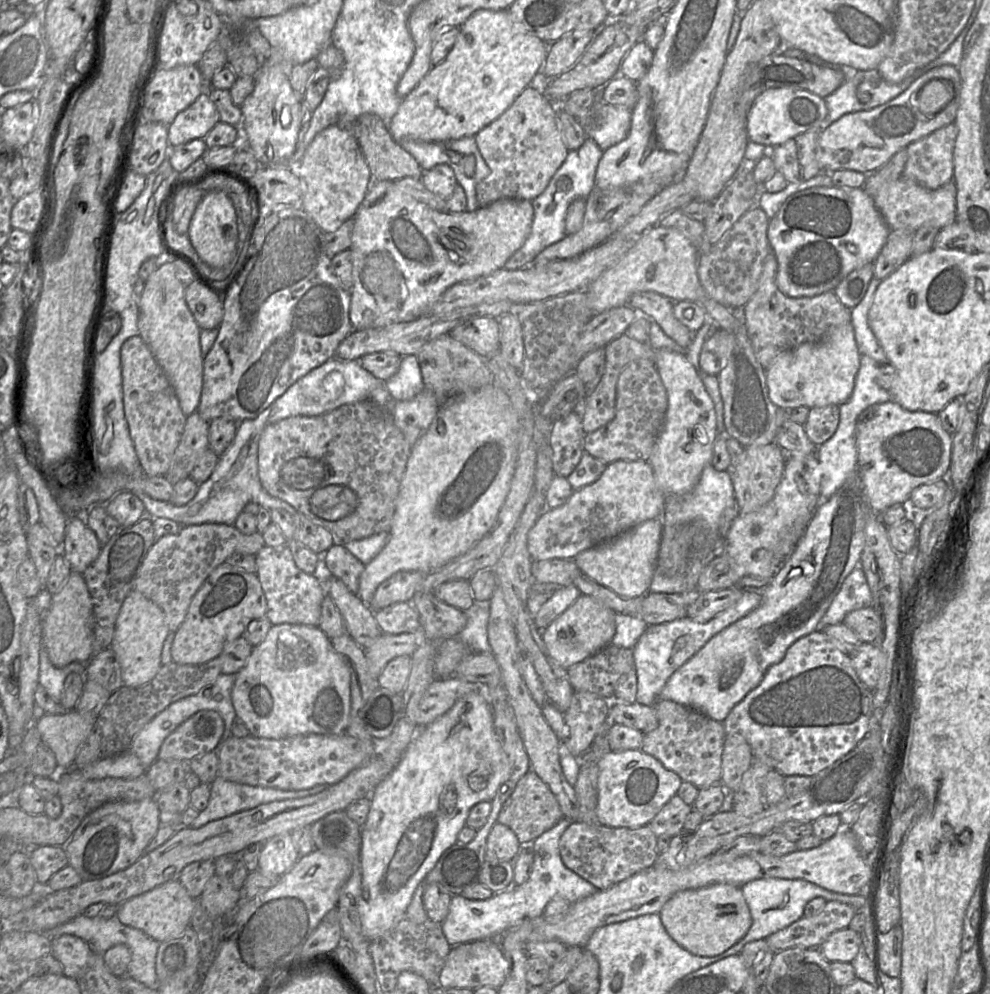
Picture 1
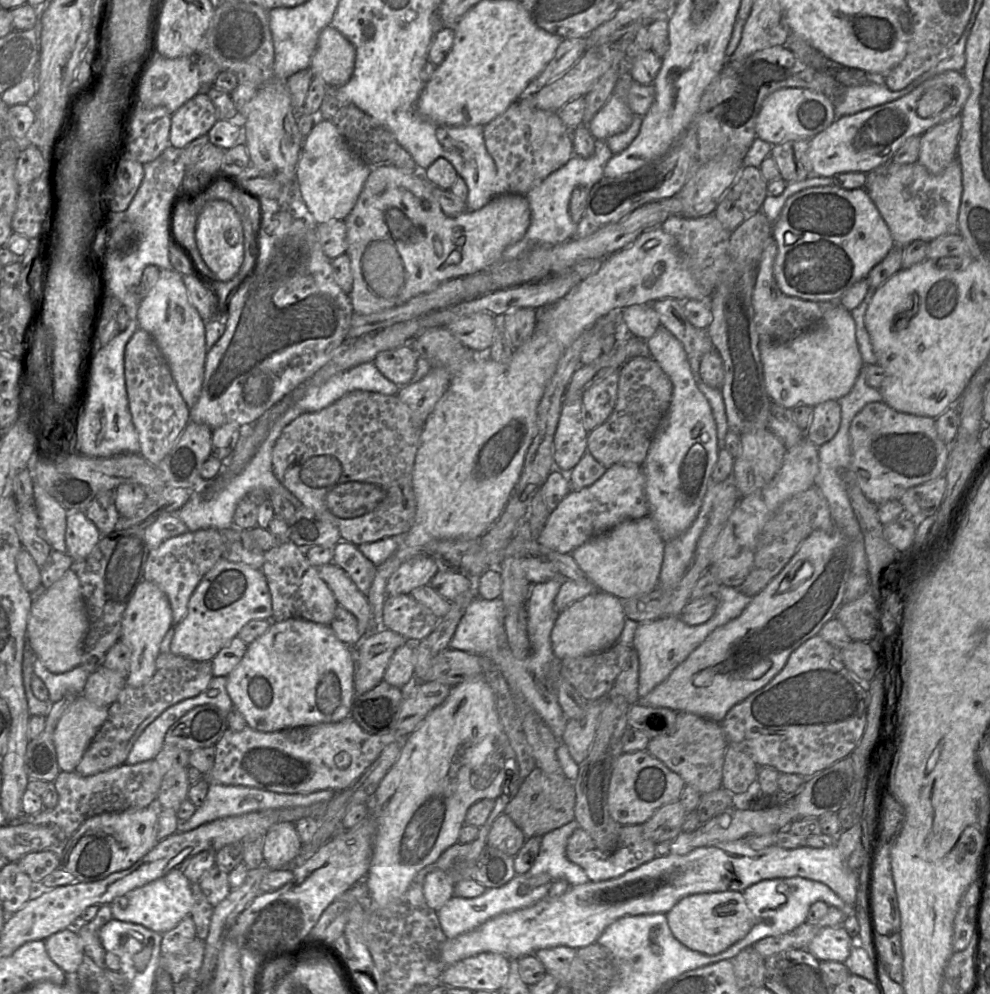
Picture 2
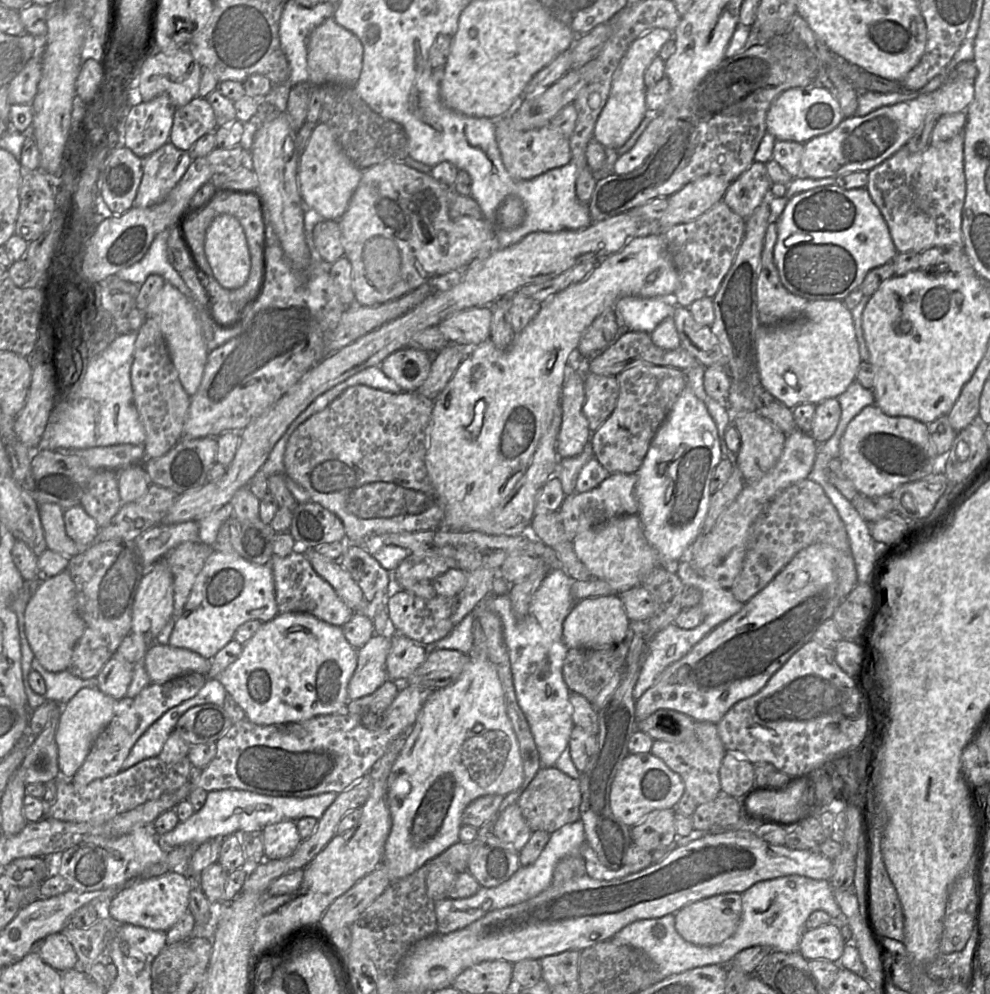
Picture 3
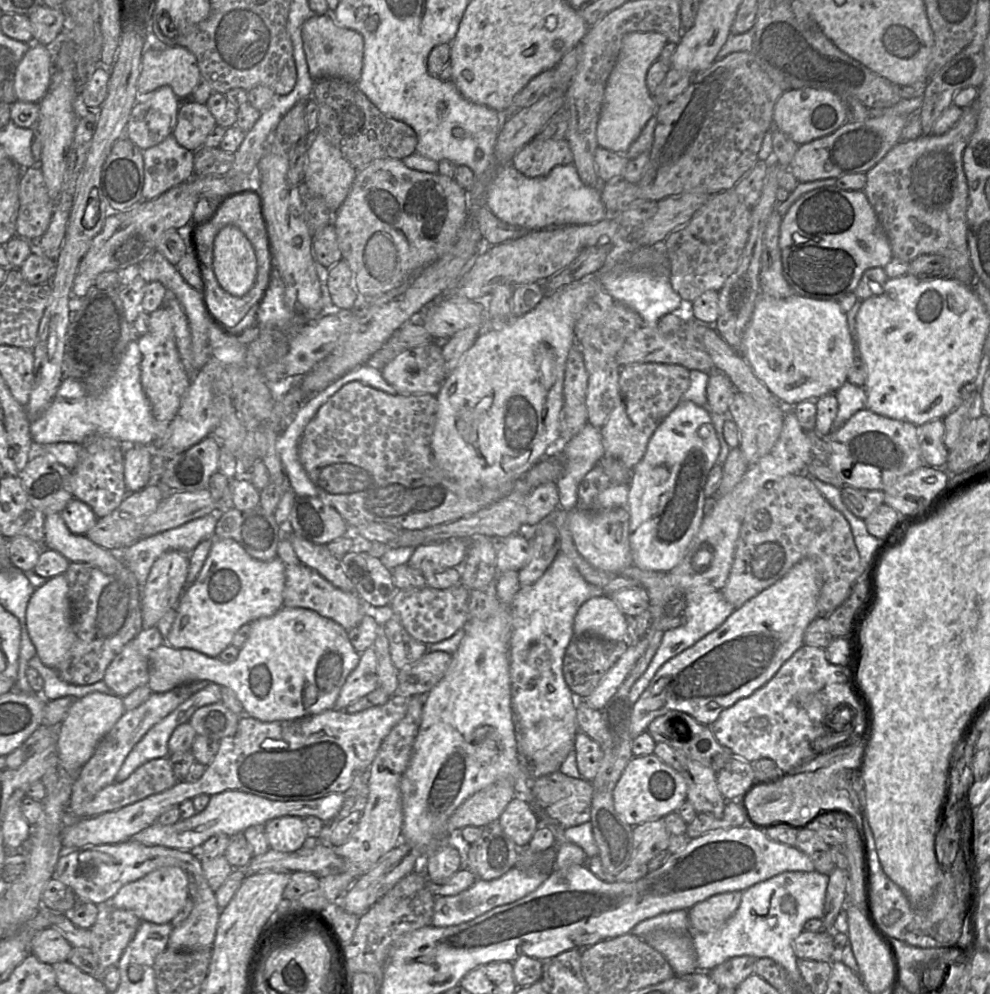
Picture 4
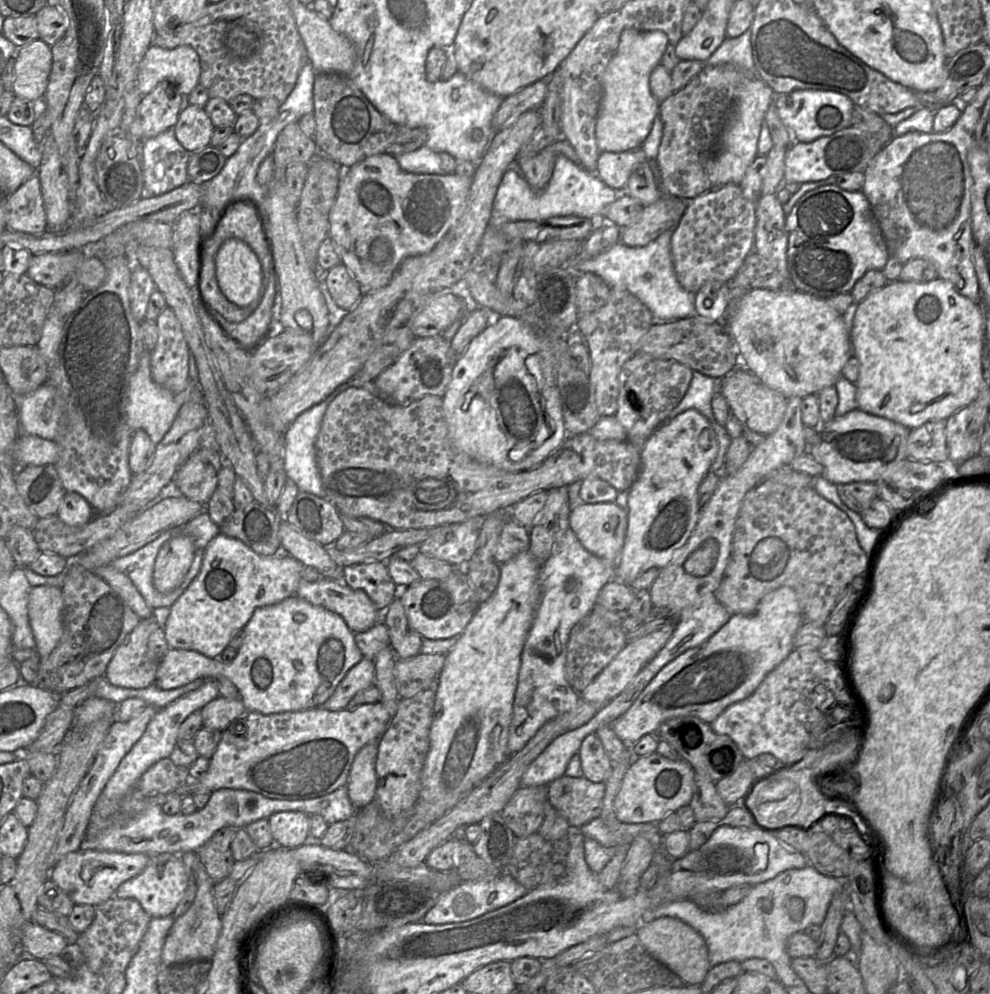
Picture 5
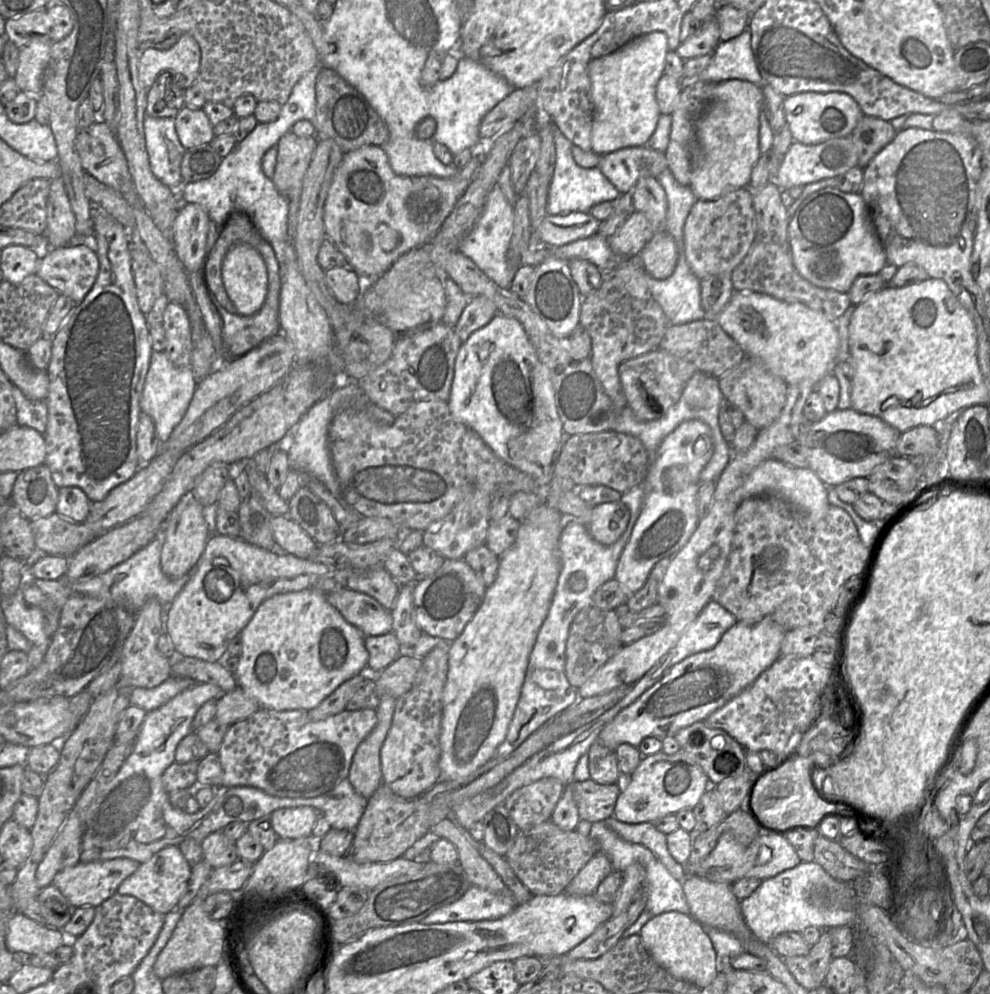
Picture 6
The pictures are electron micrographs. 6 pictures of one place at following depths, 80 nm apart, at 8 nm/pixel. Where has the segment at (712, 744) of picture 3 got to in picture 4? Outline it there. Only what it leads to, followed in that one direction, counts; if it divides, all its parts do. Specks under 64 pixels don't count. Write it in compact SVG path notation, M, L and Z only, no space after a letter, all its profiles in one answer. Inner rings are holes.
M656 743L653 754L679 772L687 785L687 800L696 813L721 817L727 800L717 787L717 773L666 743Z

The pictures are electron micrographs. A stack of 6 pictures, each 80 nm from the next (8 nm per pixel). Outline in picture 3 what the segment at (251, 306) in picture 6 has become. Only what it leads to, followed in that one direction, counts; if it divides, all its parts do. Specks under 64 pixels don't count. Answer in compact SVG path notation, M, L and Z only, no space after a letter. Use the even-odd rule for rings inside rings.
M221 214L209 225L204 241L204 251L215 279L226 289L238 289L248 280L251 260L243 227L232 215Z

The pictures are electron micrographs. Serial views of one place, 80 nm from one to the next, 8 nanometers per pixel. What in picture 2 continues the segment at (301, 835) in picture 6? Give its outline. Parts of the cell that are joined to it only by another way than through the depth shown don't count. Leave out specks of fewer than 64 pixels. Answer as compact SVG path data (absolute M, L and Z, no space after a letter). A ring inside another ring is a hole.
M295 823L275 824L264 835L263 865L271 870L289 868L300 853L301 845Z

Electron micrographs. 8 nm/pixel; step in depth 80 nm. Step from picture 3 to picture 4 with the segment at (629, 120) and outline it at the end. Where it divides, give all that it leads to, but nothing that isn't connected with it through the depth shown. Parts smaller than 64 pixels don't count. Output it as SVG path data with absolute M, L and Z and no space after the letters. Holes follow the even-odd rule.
M630 32L623 36L619 56L605 87L596 127L598 146L615 153L627 152L648 120L655 116L657 105L647 89L646 74L667 43L666 36L658 32Z

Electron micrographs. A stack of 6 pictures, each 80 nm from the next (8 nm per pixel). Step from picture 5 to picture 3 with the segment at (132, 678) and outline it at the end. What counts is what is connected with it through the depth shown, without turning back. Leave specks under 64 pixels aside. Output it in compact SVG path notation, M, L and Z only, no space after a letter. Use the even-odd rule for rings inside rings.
M116 652L97 676L98 689L115 700L126 697L133 670L134 664Z

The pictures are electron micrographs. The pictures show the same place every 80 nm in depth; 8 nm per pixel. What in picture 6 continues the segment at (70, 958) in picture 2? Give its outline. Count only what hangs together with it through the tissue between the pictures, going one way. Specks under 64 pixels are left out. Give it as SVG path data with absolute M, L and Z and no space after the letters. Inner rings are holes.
M14 913L8 920L7 948L22 956L52 953L68 938L62 930L37 923L22 913Z

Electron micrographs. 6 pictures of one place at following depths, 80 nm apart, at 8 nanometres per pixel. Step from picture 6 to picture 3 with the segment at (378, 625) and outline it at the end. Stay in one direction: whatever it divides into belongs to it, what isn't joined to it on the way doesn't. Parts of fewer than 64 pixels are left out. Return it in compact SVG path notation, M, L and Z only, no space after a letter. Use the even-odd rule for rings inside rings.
M295 542L295 550L293 550L288 556L280 557L280 556L277 556L277 555L274 554L272 559L271 559L270 566L271 566L272 570L273 570L274 583L275 583L276 603L277 603L278 611L279 611L279 613L289 613L289 612L307 613L307 614L311 614L311 615L317 617L320 620L323 620L323 621L327 622L329 624L342 627L344 624L346 624L347 622L349 622L351 620L354 613L361 612L361 611L352 610L338 596L338 594L336 593L334 588L325 579L323 579L319 574L317 574L317 572L314 570L311 563L309 562L309 560L307 559L307 557L304 554L304 550L307 549L307 548L309 548L309 547L302 547L300 545L297 545L297 543Z

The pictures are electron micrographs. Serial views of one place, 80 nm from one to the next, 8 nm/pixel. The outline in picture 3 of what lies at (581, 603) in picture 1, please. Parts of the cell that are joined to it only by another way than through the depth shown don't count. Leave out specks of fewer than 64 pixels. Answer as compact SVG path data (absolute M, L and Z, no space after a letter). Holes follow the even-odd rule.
M618 594L588 597L577 601L563 623L563 641L570 648L601 649L624 642L630 620Z

